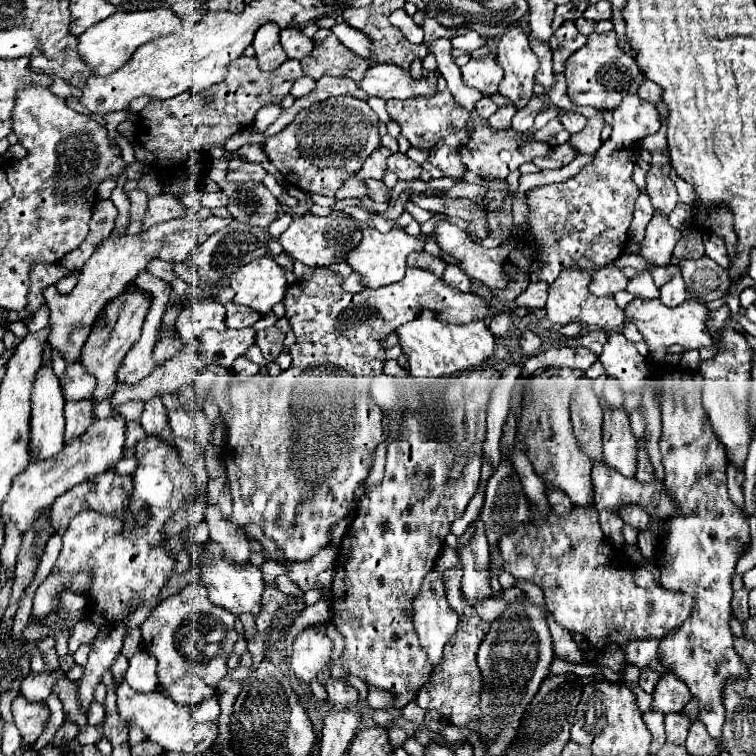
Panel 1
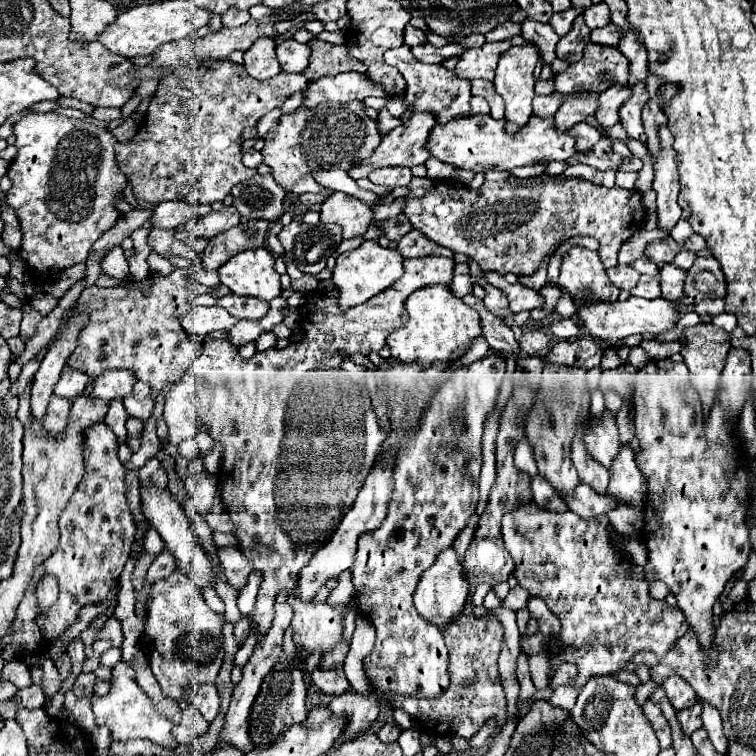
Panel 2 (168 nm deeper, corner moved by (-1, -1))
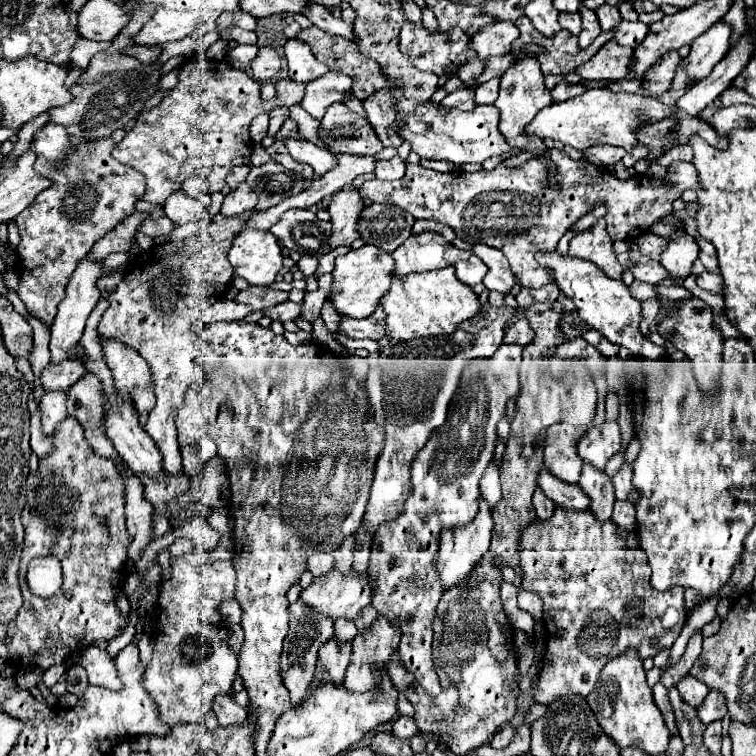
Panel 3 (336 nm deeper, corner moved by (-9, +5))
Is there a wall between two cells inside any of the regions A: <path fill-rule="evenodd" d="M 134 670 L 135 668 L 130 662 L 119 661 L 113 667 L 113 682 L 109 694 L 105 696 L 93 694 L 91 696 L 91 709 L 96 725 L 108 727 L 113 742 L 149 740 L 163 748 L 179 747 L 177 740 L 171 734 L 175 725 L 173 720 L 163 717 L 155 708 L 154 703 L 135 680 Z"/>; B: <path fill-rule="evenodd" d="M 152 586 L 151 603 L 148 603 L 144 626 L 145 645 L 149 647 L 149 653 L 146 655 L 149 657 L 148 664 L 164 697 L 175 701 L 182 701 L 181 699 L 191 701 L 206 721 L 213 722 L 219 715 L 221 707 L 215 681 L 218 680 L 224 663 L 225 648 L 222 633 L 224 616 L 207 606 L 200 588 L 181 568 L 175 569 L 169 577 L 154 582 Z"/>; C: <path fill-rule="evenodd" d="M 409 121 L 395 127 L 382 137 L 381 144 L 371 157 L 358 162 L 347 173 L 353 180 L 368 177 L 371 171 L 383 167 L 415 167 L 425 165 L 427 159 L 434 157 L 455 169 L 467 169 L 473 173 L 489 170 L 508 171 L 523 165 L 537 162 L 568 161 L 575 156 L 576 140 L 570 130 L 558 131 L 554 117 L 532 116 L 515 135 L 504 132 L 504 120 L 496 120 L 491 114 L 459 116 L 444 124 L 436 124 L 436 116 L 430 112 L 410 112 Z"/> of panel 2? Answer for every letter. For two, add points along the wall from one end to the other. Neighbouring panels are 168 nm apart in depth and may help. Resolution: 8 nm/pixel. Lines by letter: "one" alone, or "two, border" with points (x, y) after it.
A: one
B: two, border (214, 684), (209, 683), (198, 686), (190, 695), (191, 700)
C: two, border (435, 123), (428, 131), (428, 136), (424, 143), (424, 148), (430, 155)

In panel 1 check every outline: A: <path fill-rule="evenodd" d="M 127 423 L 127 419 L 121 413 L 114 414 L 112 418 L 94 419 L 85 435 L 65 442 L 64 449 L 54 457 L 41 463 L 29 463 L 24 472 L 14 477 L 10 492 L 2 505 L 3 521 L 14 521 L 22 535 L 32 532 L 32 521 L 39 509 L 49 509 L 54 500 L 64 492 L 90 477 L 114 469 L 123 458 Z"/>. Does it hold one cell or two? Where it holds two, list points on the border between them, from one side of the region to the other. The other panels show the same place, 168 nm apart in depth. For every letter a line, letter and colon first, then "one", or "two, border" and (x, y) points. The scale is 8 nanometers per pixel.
A: one

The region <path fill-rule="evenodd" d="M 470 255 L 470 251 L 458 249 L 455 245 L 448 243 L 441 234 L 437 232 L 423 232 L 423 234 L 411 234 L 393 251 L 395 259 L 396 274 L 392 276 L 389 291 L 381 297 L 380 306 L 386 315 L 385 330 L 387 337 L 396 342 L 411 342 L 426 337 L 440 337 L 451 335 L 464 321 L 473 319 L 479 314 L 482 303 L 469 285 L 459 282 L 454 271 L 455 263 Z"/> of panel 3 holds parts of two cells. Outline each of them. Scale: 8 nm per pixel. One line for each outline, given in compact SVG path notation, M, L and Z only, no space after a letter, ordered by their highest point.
M437 232L411 234L392 253L399 278L412 273L452 267L467 255L470 255L470 251L458 249Z
M454 266L412 273L404 278L393 274L390 289L380 300L386 315L386 335L396 342L451 335L461 323L478 315L481 305L473 289L459 282Z

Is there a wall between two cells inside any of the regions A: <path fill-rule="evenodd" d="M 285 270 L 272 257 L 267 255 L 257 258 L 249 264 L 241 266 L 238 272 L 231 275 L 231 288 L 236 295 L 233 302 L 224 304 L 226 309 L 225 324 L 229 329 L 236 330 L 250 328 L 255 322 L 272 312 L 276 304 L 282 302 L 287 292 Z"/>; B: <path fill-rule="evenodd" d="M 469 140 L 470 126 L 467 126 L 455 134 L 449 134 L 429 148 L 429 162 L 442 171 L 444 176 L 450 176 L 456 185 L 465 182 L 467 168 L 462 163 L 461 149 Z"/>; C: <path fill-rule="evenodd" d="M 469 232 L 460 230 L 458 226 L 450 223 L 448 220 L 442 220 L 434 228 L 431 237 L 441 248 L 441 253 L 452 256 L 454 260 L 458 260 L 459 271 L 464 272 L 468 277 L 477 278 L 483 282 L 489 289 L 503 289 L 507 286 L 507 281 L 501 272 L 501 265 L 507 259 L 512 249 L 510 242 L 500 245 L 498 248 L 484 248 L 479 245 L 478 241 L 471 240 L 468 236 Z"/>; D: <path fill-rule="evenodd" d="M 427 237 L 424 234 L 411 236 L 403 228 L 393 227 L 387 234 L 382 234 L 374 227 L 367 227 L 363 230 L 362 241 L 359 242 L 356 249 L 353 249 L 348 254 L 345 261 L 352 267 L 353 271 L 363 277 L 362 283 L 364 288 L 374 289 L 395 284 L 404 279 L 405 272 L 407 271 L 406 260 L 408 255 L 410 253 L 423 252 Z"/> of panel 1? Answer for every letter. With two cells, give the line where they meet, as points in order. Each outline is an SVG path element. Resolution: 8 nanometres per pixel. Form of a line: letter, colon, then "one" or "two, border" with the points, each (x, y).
A: two, border (232, 302), (239, 306), (251, 307), (261, 316)
B: one
C: one
D: one

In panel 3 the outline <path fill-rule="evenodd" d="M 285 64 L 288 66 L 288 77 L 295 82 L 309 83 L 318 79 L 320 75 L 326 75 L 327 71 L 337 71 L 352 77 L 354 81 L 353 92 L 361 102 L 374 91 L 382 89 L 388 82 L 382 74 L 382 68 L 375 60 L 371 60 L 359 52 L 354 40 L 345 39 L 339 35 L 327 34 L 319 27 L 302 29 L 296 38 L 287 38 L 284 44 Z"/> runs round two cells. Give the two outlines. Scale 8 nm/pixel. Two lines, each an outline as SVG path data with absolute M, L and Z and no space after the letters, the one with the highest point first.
M315 26L310 27L310 29L302 29L302 31L297 34L296 39L300 39L300 42L307 43L313 55L315 55L319 62L327 65L329 70L337 71L352 77L354 81L352 88L354 96L361 102L374 91L378 91L388 85L379 64L375 60L371 60L365 55L362 55L358 47L355 46L354 40L345 39L339 35L327 34L325 31L322 31L322 29Z
M287 38L284 45L288 77L295 82L309 83L313 79L318 79L320 75L326 75L329 71L327 65L319 62L313 55L307 43L300 42L300 39Z

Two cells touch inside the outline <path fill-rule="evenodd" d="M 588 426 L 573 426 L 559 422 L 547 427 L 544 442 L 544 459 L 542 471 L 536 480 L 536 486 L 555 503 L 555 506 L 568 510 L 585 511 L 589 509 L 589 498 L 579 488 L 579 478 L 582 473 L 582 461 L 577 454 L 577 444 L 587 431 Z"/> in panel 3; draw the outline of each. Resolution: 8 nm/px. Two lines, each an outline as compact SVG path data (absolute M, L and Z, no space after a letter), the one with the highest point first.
M559 422L547 427L544 442L543 466L555 478L578 484L582 473L582 461L577 454L577 444L588 426L573 426Z
M542 468L536 486L555 503L555 506L564 507L568 510L585 511L589 509L589 498L580 490L579 484L567 483Z

